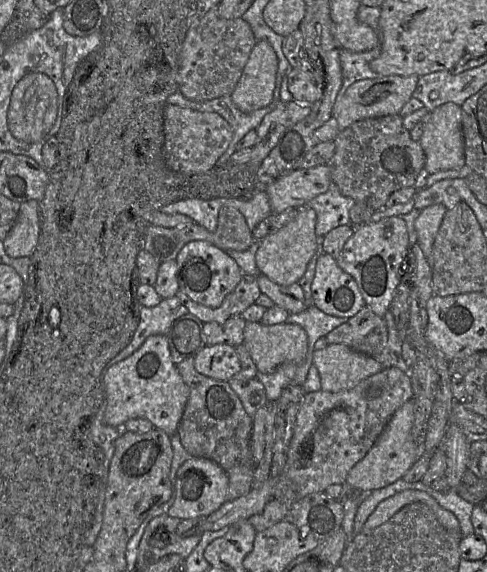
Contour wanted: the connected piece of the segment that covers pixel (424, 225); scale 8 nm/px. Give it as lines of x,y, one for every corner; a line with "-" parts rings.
441,203
430,205
420,211
414,226
420,245
431,268
433,266
433,243
448,209

